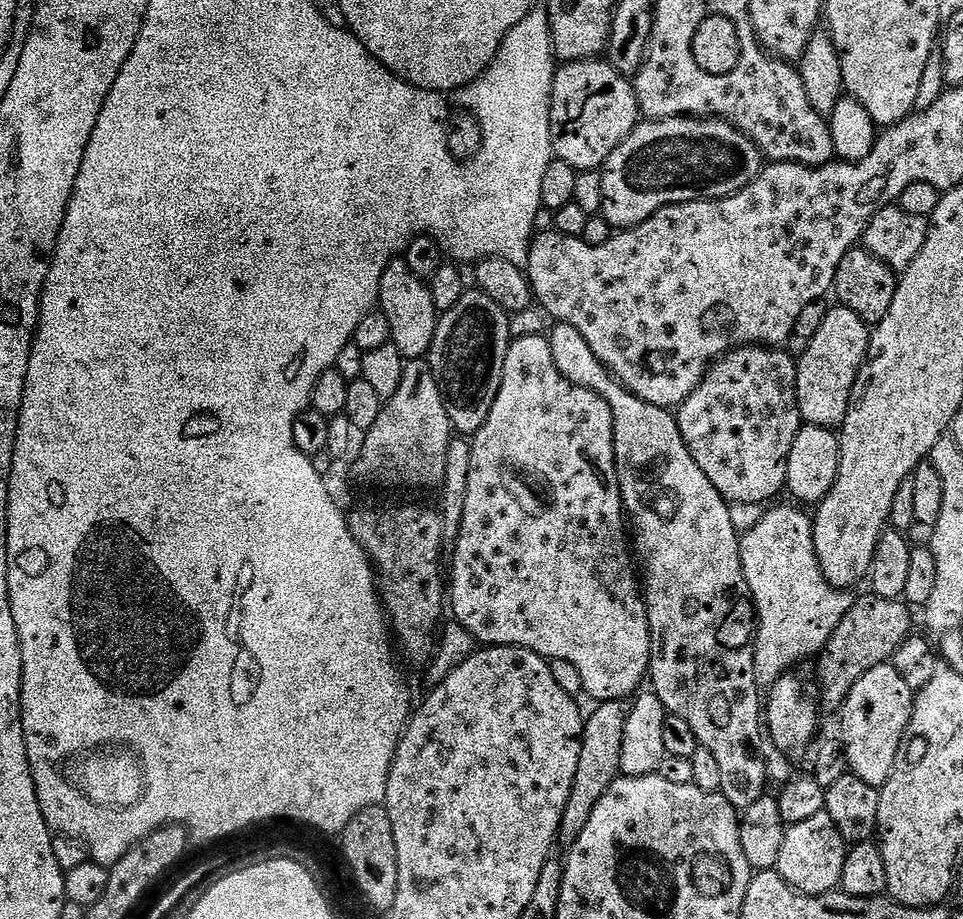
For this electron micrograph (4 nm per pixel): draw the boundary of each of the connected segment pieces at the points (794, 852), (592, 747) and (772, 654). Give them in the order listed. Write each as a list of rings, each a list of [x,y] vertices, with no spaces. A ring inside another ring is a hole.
[[[821,811],[808,821],[798,822],[785,829],[774,868],[796,891],[805,892],[808,896],[821,896],[823,892],[831,892],[839,885],[847,849],[836,824]]]
[[[623,699],[605,700],[595,705],[592,716],[597,722],[585,721],[584,735],[580,738],[580,757],[578,758],[578,774],[574,774],[574,786],[570,790],[570,798],[566,802],[566,810],[560,823],[561,841],[571,846],[582,834],[582,826],[590,820],[590,810],[598,802],[598,798],[606,792],[621,775],[620,755],[622,754],[622,738],[626,730],[626,718],[629,705]]]
[[[769,507],[764,517],[749,530],[748,533],[743,533],[740,536],[740,564],[744,568],[744,578],[748,582],[748,590],[752,597],[752,603],[754,605],[754,647],[756,649],[756,671],[761,677],[764,676],[768,679],[768,682],[775,681],[777,678],[785,675],[789,670],[795,666],[799,660],[804,660],[807,656],[815,657],[820,653],[821,650],[826,646],[826,641],[824,641],[824,636],[830,638],[828,632],[834,634],[836,627],[842,622],[842,618],[853,606],[853,597],[848,597],[849,593],[843,588],[835,588],[827,577],[824,576],[823,570],[820,569],[820,563],[816,557],[816,547],[814,546],[814,534],[812,533],[812,526],[814,523],[813,517],[808,516],[804,512],[799,512],[796,508],[772,508]]]

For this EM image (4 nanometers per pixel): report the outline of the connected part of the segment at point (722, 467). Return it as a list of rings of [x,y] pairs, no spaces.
[[[795,359],[791,360],[788,364],[726,364],[726,366],[722,366],[724,368],[724,372],[730,368],[732,372],[736,370],[736,378],[732,376],[732,378],[726,378],[726,374],[716,374],[714,369],[709,368],[708,373],[704,376],[704,380],[702,383],[694,390],[694,394],[690,394],[690,398],[686,398],[684,400],[684,403],[679,405],[678,408],[678,419],[680,422],[680,433],[682,434],[682,438],[686,442],[686,446],[692,451],[692,456],[696,461],[698,462],[698,466],[703,470],[703,472],[706,474],[706,478],[710,478],[710,482],[713,484],[714,487],[716,487],[721,496],[724,497],[725,500],[729,502],[735,502],[737,500],[740,504],[764,504],[767,505],[769,502],[767,500],[772,500],[775,498],[776,495],[779,494],[781,491],[782,493],[785,491],[787,482],[788,482],[788,459],[790,458],[790,446],[794,446],[794,438],[798,434],[798,430],[802,426],[802,417],[800,415],[800,406],[796,403],[796,365],[797,361]]]

